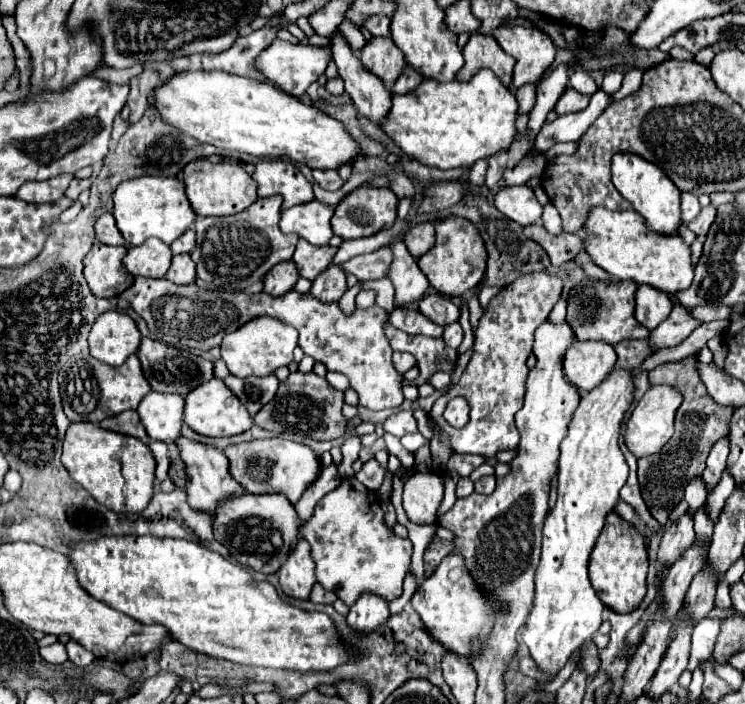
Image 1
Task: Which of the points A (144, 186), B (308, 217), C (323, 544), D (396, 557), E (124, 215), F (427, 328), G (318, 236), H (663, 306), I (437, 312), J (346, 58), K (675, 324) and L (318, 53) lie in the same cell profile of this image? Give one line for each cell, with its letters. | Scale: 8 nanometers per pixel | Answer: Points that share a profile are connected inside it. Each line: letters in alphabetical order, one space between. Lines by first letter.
A E
B G
C D
F
H
I
J
K
L

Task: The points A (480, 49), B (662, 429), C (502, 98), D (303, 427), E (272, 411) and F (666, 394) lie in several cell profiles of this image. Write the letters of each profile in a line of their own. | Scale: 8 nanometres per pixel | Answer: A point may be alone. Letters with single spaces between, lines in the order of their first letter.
A
B F
C
D E

